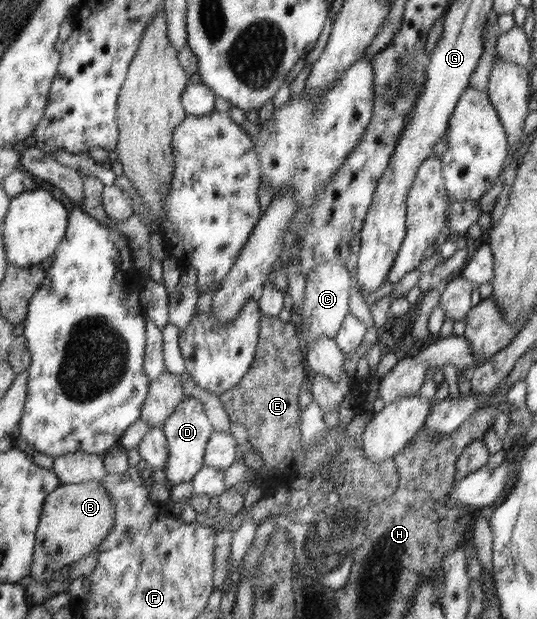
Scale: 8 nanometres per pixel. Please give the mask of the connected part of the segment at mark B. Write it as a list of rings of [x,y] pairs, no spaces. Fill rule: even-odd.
[[[101,481],[64,484],[47,495],[36,533],[35,560],[30,577],[36,581],[51,579],[53,572],[86,558],[95,547],[103,545],[112,533],[115,500]]]

